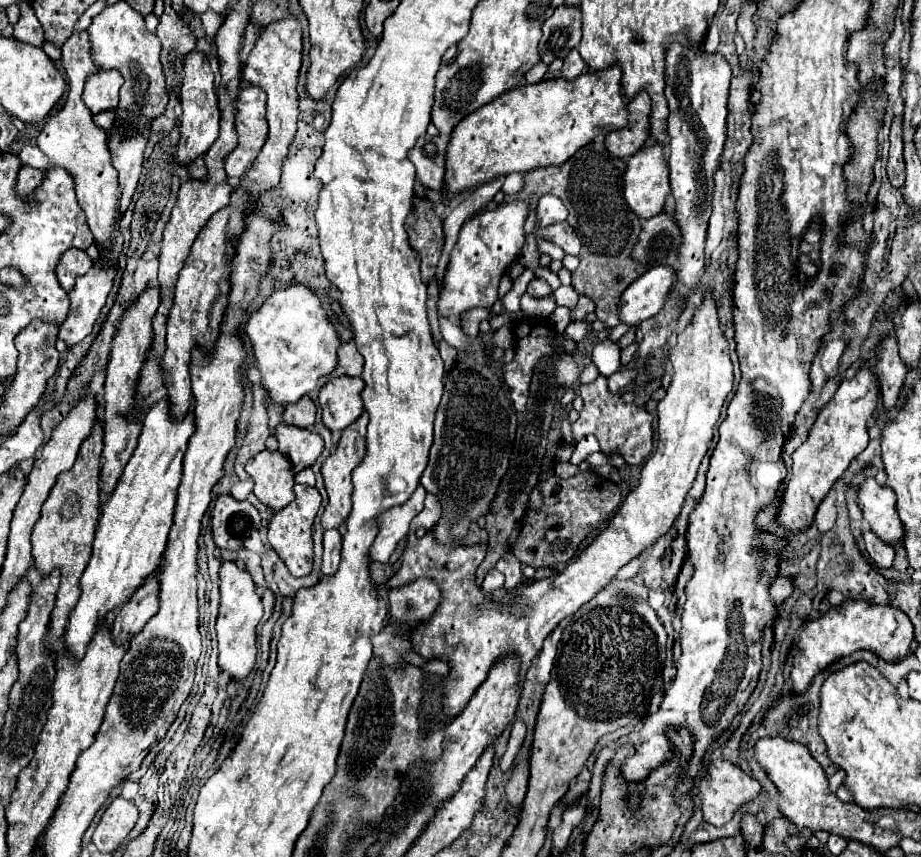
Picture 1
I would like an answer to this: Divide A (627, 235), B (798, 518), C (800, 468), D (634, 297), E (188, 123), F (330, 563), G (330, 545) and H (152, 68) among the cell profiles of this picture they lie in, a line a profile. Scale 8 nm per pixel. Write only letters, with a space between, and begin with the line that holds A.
A
B C
D
E
F G
H

